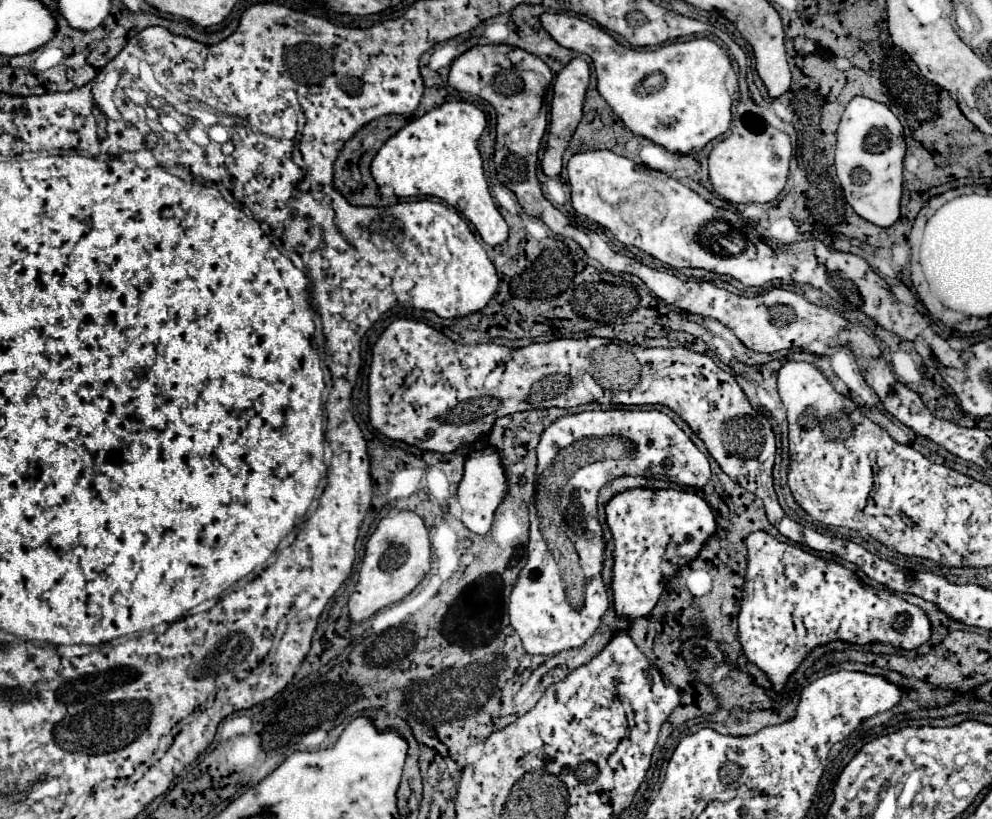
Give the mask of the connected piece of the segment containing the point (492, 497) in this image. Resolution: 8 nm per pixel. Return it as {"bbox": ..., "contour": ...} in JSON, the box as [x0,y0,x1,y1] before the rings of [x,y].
{"bbox":[457,451,507,535],"contour":[[[495,451],[471,453],[471,457],[467,457],[467,461],[465,461],[463,481],[459,483],[459,489],[457,489],[457,499],[463,507],[461,521],[465,523],[465,527],[477,535],[485,535],[491,527],[495,509],[503,501],[505,491],[507,491],[507,483],[505,483],[505,473],[503,473],[503,465],[499,461],[499,455]]]}

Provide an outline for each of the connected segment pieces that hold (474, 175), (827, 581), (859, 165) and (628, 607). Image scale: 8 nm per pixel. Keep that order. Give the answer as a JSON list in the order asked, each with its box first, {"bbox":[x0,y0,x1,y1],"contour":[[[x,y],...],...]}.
[{"bbox":[371,101,507,245],"contour":[[[449,101],[439,109],[405,125],[371,163],[377,185],[391,185],[397,197],[439,197],[461,211],[477,229],[487,245],[507,241],[507,223],[501,217],[483,173],[479,137],[487,125],[483,111],[471,103]]]},{"bbox":[737,531,929,689],"contour":[[[765,531],[751,533],[745,543],[748,565],[740,602],[743,615],[737,617],[739,639],[747,659],[763,669],[777,689],[813,647],[829,641],[859,645],[881,641],[915,649],[929,639],[925,611],[885,587],[861,583],[851,569],[803,551],[799,545],[781,543]]]},{"bbox":[837,97,903,227],"contour":[[[867,97],[851,99],[837,129],[837,179],[843,187],[847,203],[857,211],[857,215],[875,223],[877,227],[891,227],[899,219],[899,203],[903,193],[903,157],[903,125],[891,113],[891,109]]]},{"bbox":[607,489,715,619],"contour":[[[631,489],[631,493],[619,493],[607,503],[607,525],[611,527],[615,539],[615,557],[611,589],[613,590],[613,608],[616,615],[627,619],[645,617],[657,605],[667,581],[675,577],[675,573],[687,565],[687,561],[695,559],[707,537],[715,533],[715,519],[709,515],[709,505],[695,497],[693,493],[681,493],[675,489]]]}]

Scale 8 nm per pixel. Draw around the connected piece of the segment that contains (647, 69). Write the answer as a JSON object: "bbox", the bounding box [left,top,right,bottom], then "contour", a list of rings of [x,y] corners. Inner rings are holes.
{"bbox":[541,12,733,155],"contour":[[[546,12],[543,13],[541,21],[543,21],[543,27],[547,29],[547,33],[551,33],[551,37],[559,45],[563,45],[567,49],[575,49],[579,53],[587,53],[593,59],[599,93],[609,103],[613,113],[635,135],[641,135],[641,137],[665,147],[671,153],[689,155],[689,153],[697,153],[711,139],[723,135],[729,129],[733,101],[731,101],[729,91],[725,89],[725,75],[731,71],[731,61],[729,61],[727,53],[715,41],[711,41],[707,37],[697,37],[691,41],[667,43],[655,51],[637,51],[637,49],[617,43],[603,29],[576,16]]]}

